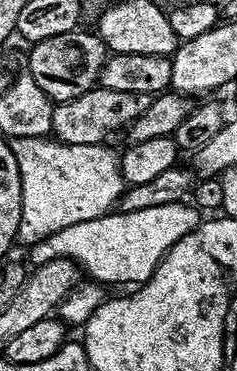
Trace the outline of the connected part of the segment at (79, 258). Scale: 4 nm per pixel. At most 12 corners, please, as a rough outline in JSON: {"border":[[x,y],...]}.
{"border":[[182,201],[111,211],[29,246],[106,287],[141,283],[199,223]]}

